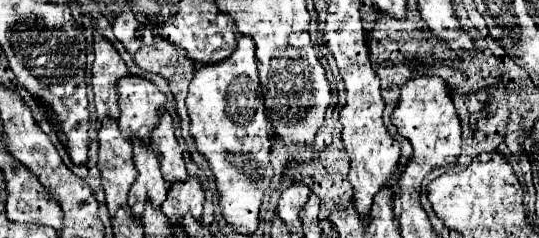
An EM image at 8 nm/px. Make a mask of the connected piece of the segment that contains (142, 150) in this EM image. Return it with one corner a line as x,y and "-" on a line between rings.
133,144
133,162
137,168
135,184
129,192
131,212
141,216
145,200
151,200
159,208
167,196
167,184
159,172
159,156
151,152
149,144

